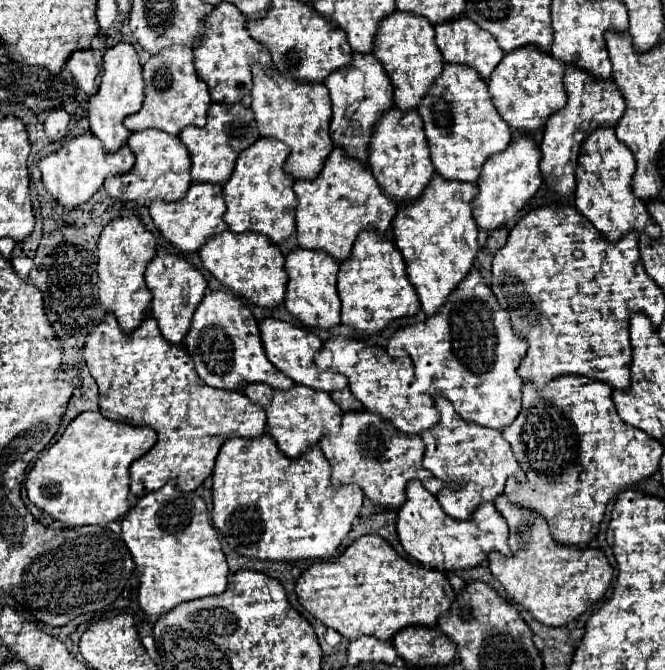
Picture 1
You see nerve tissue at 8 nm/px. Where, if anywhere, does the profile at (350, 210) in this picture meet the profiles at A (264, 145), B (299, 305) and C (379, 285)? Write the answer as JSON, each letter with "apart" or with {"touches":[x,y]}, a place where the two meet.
{"A":{"touches":[295,207]},"B":{"touches":[320,252]},"C":{"touches":[359,236]}}

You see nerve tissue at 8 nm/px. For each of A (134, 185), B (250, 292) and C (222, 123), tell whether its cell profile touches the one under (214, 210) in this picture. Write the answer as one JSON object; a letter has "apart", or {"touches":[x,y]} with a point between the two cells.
{"A":{"touches":[172,201]},"B":{"touches":[211,237]},"C":{"touches":[207,183]}}

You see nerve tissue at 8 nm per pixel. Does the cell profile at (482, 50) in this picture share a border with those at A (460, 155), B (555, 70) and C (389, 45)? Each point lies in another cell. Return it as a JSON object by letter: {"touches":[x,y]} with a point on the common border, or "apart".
{"A":{"touches":[467,65]},"B":{"touches":[495,67]},"C":{"touches":[437,45]}}

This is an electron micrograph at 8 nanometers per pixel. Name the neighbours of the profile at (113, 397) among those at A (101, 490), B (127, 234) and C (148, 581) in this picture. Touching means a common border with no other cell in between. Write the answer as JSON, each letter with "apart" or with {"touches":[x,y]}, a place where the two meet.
{"A":{"touches":[133,425]},"B":{"touches":[119,325]},"C":{"touches":[164,484]}}

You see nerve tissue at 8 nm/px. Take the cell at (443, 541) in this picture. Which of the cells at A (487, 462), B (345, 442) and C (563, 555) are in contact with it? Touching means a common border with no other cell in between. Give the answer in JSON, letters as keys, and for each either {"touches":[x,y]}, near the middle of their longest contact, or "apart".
{"A":{"touches":[459,519]},"B":{"touches":[421,484]},"C":{"touches":[507,535]}}

